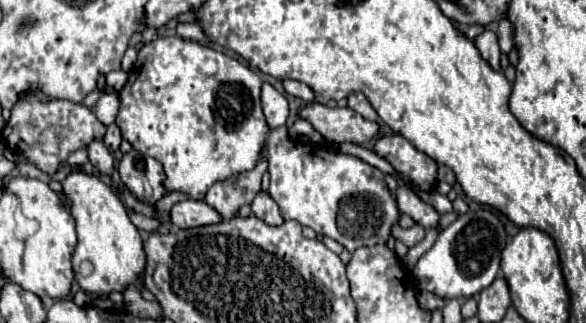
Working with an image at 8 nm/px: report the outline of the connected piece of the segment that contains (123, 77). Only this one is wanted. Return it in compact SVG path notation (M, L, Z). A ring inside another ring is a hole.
M121 70L109 72L105 78L107 78L107 86L109 86L109 88L115 88L117 92L119 92L119 90L125 86L125 82L127 82L127 74L121 72Z

